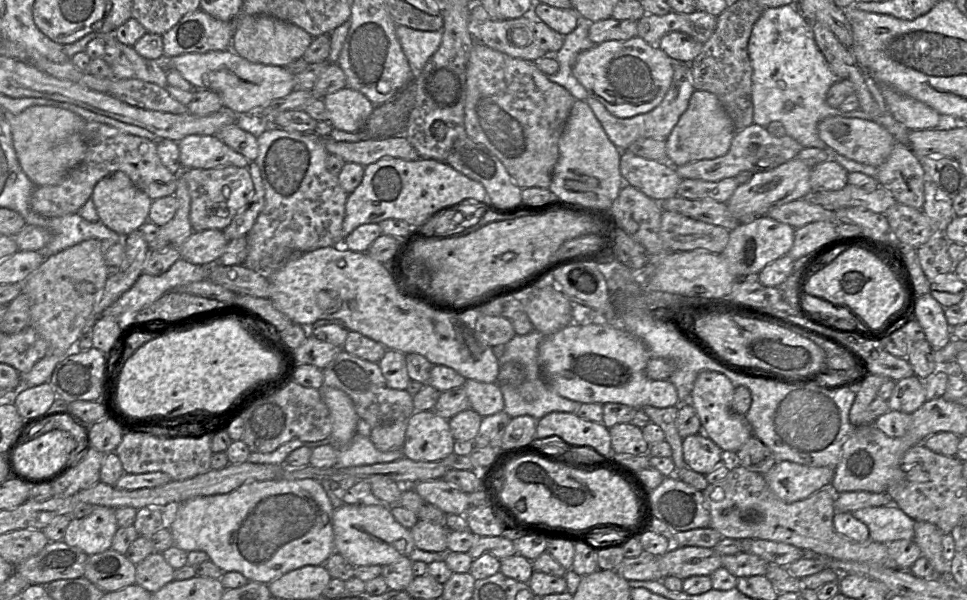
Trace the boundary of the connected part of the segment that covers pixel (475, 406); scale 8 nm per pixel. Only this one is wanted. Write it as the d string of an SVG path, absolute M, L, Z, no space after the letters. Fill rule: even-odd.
M466 379L464 388L470 408L480 416L486 417L503 411L503 395L497 383L485 383Z

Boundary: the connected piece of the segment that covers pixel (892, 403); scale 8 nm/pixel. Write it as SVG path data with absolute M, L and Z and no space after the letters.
M913 375L896 382L888 399L890 410L912 414L926 401L925 388L920 378Z

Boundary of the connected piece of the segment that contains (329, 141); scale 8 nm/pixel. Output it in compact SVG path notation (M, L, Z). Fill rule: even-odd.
M404 134L388 138L371 138L358 142L335 141L331 137L323 137L322 142L329 154L336 155L345 162L354 162L363 166L375 163L383 157L405 160L420 158Z

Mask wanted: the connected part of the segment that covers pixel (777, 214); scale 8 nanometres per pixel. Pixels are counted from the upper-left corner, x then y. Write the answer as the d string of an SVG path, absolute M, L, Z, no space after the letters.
M803 198L775 206L766 215L774 220L786 223L794 229L816 221L837 222L835 211Z

